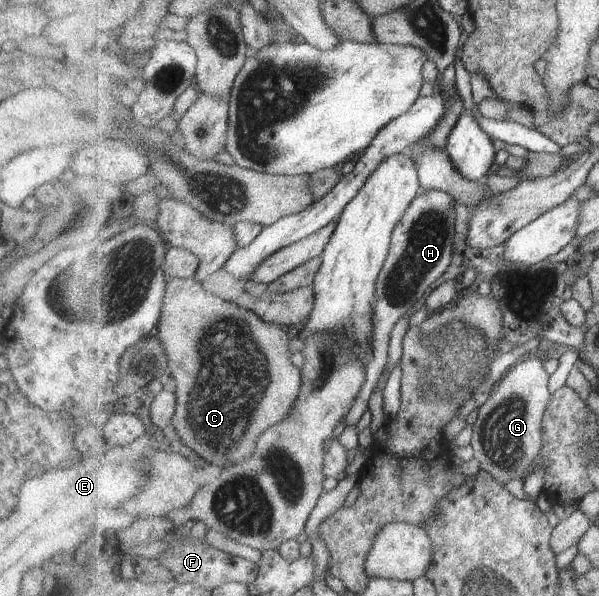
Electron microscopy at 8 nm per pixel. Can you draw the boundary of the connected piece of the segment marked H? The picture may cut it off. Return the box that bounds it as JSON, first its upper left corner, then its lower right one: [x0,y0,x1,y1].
[345,189,458,427]

